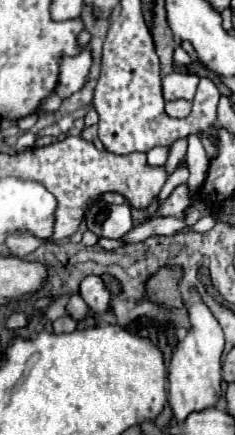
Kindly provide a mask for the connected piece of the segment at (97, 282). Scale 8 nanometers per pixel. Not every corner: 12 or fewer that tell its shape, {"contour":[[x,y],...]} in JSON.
{"contour":[[87,276],[79,294],[95,312],[109,306],[109,290],[99,276]]}

